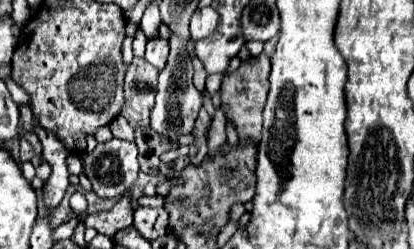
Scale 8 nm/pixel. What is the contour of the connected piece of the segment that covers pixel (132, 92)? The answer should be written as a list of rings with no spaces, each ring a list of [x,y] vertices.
[[[135,58],[125,76],[125,106],[123,116],[127,122],[137,126],[149,126],[149,116],[155,106],[155,84],[159,70],[147,64],[145,58]]]

